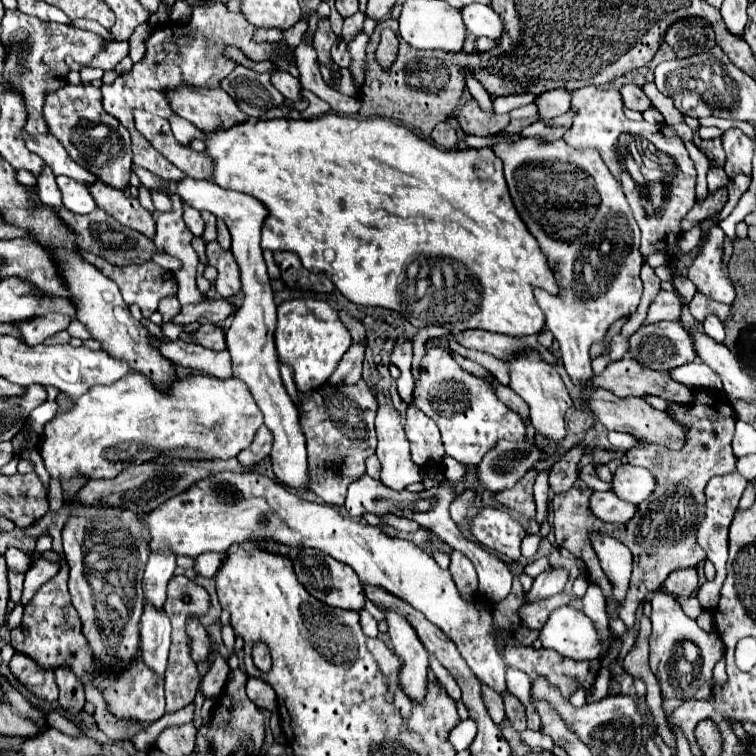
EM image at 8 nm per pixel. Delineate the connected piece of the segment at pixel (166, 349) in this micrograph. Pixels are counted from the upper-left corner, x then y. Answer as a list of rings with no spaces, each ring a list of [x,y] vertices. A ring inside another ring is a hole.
[[[158,338],[158,346],[162,348],[162,354],[166,358],[170,358],[172,362],[176,362],[180,366],[188,366],[192,370],[198,370],[198,372],[204,372],[204,374],[210,374],[210,376],[216,376],[222,380],[232,376],[228,350],[214,352],[204,346],[186,344],[180,338],[170,340],[170,342],[164,338]]]

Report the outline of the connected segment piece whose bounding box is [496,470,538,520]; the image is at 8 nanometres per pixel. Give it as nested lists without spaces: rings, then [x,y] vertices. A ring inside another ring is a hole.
[[[530,470],[512,490],[506,492],[498,492],[496,494],[496,502],[502,504],[506,510],[510,510],[512,514],[518,516],[526,516],[526,518],[536,518],[536,504],[534,504],[534,494],[532,494],[532,486],[536,480],[536,470]]]

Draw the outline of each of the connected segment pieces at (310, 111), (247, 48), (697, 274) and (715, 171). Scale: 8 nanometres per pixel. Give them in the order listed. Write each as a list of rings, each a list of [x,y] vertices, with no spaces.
[[[303,89],[302,94],[304,94],[305,99],[309,101],[307,109],[301,111],[302,118],[308,119],[312,118],[312,116],[321,116],[330,110],[330,106],[312,92]]]
[[[214,4],[210,8],[192,8],[192,16],[188,24],[162,24],[160,28],[154,28],[152,34],[146,40],[146,52],[144,58],[134,64],[134,68],[122,76],[118,76],[112,84],[104,84],[102,90],[102,104],[104,110],[112,116],[116,116],[132,134],[132,148],[134,148],[134,164],[140,168],[146,168],[154,174],[166,176],[166,180],[182,180],[186,176],[180,168],[176,168],[172,162],[168,162],[162,154],[158,154],[152,144],[134,128],[134,118],[130,116],[132,108],[140,108],[158,116],[172,116],[174,112],[162,98],[162,90],[178,86],[178,84],[194,84],[200,88],[216,88],[222,78],[226,78],[236,62],[224,54],[226,46],[238,48],[248,60],[262,62],[262,60],[274,60],[282,58],[288,60],[292,66],[296,66],[294,48],[290,48],[286,42],[254,42],[256,26],[246,20],[242,12],[234,14],[226,8],[226,4]]]
[[[704,242],[696,254],[694,262],[688,266],[688,278],[696,284],[698,292],[708,296],[710,300],[732,304],[736,292],[734,292],[734,282],[722,270],[722,248],[714,250],[712,246],[722,246],[724,242]]]
[[[710,160],[710,170],[708,170],[708,190],[710,190],[710,194],[714,194],[718,188],[722,188],[726,184],[730,184],[730,180],[728,180],[724,168],[720,168],[714,160]]]

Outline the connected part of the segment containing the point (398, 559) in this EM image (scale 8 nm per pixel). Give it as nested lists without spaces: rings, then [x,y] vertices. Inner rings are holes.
[[[210,474],[208,478],[192,484],[186,492],[158,506],[156,510],[142,514],[138,522],[150,532],[150,552],[158,554],[162,552],[196,558],[204,552],[226,552],[230,544],[240,544],[248,538],[274,538],[288,546],[318,548],[334,556],[336,560],[352,566],[360,582],[382,586],[420,610],[432,624],[436,624],[446,636],[450,636],[450,640],[458,646],[462,658],[468,662],[470,670],[496,692],[506,690],[504,672],[510,664],[528,672],[530,678],[534,678],[536,674],[544,674],[554,686],[560,688],[566,698],[574,688],[570,678],[578,678],[580,684],[588,688],[598,674],[590,668],[588,662],[564,658],[548,648],[534,650],[532,646],[520,646],[514,644],[512,638],[508,638],[504,658],[500,658],[494,644],[490,604],[486,604],[486,600],[482,598],[480,604],[464,602],[456,590],[450,572],[442,570],[430,554],[402,538],[388,538],[374,526],[362,526],[352,518],[342,518],[328,504],[302,500],[298,494],[282,488],[282,484],[262,474]],[[264,516],[266,522],[262,524]]]

